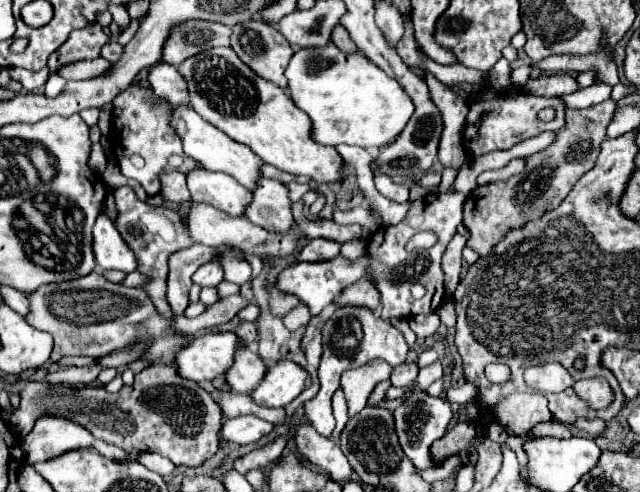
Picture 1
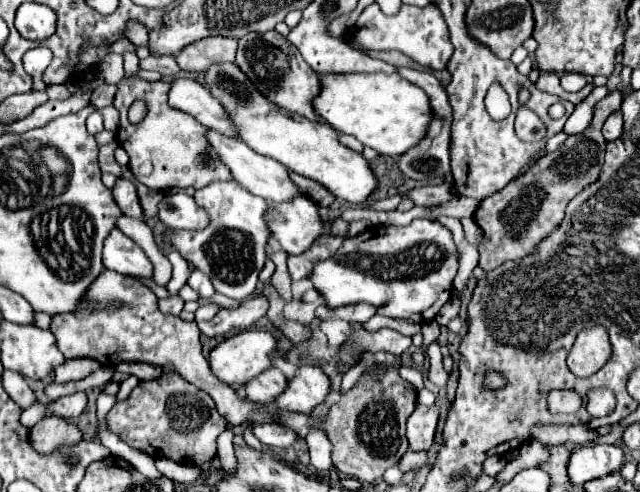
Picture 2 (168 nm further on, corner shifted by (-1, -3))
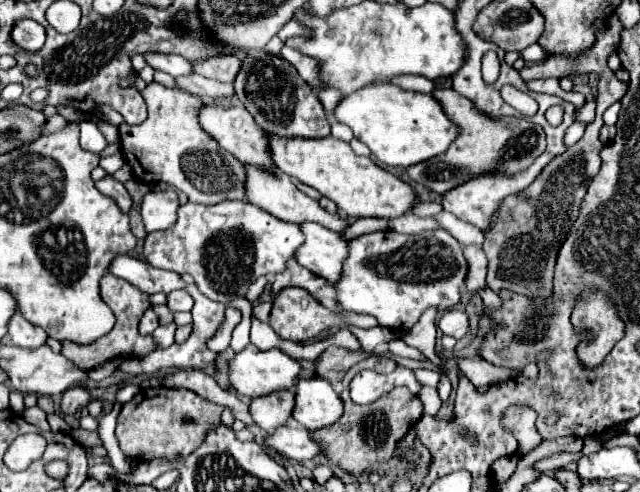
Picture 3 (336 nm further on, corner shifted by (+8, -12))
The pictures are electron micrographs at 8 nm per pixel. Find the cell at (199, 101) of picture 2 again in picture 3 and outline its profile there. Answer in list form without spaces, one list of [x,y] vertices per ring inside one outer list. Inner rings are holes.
[[[206,104],[204,108],[200,108],[198,112],[198,120],[200,126],[214,136],[214,140],[232,156],[238,156],[240,162],[246,164],[256,164],[258,168],[270,168],[272,160],[268,154],[268,146],[266,146],[266,132],[262,128],[258,128],[258,124],[254,124],[254,118],[246,112],[246,108],[222,108],[222,106],[214,106],[214,104]]]

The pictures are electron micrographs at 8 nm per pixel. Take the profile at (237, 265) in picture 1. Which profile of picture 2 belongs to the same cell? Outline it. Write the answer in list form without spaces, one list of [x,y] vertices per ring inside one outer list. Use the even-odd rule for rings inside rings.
[[[215,181],[199,191],[195,191],[195,201],[207,211],[209,215],[209,225],[203,229],[203,231],[163,231],[163,241],[179,251],[189,263],[195,265],[195,269],[203,271],[217,293],[223,293],[227,297],[233,297],[233,299],[247,299],[249,295],[255,293],[257,289],[257,281],[259,281],[259,273],[267,261],[267,243],[269,239],[273,237],[267,221],[265,221],[265,213],[269,209],[269,203],[265,199],[259,199],[255,195],[251,195],[247,189],[243,189],[239,183],[231,181],[231,183],[225,183],[225,181]]]

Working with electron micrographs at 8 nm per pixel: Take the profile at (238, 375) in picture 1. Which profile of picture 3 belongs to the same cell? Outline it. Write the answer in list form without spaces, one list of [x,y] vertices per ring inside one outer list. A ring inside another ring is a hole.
[[[292,390],[272,392],[268,396],[260,396],[250,402],[252,420],[268,434],[288,422],[292,408],[294,408],[294,392]]]

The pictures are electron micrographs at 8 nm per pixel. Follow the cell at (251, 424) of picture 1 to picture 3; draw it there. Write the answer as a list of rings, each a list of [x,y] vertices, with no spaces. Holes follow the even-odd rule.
[[[296,424],[282,426],[274,434],[268,434],[264,438],[264,446],[292,460],[306,460],[320,454],[316,442],[310,438],[310,430]]]

